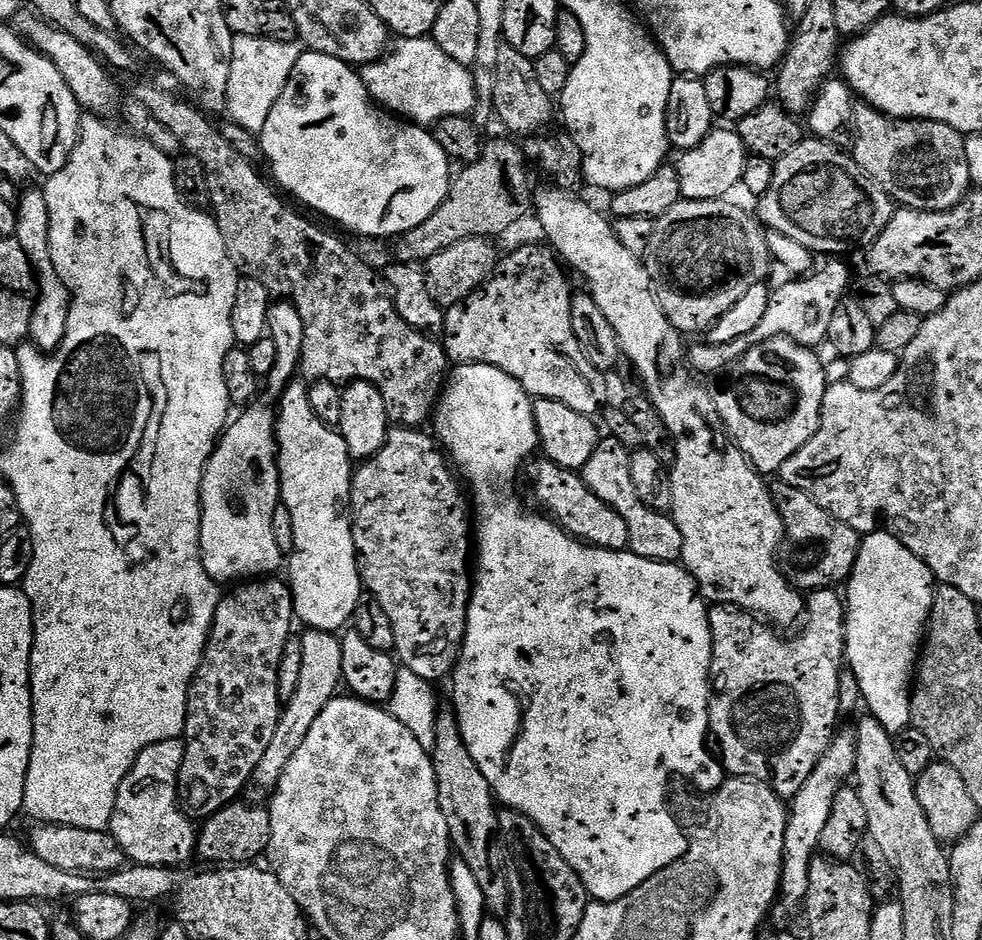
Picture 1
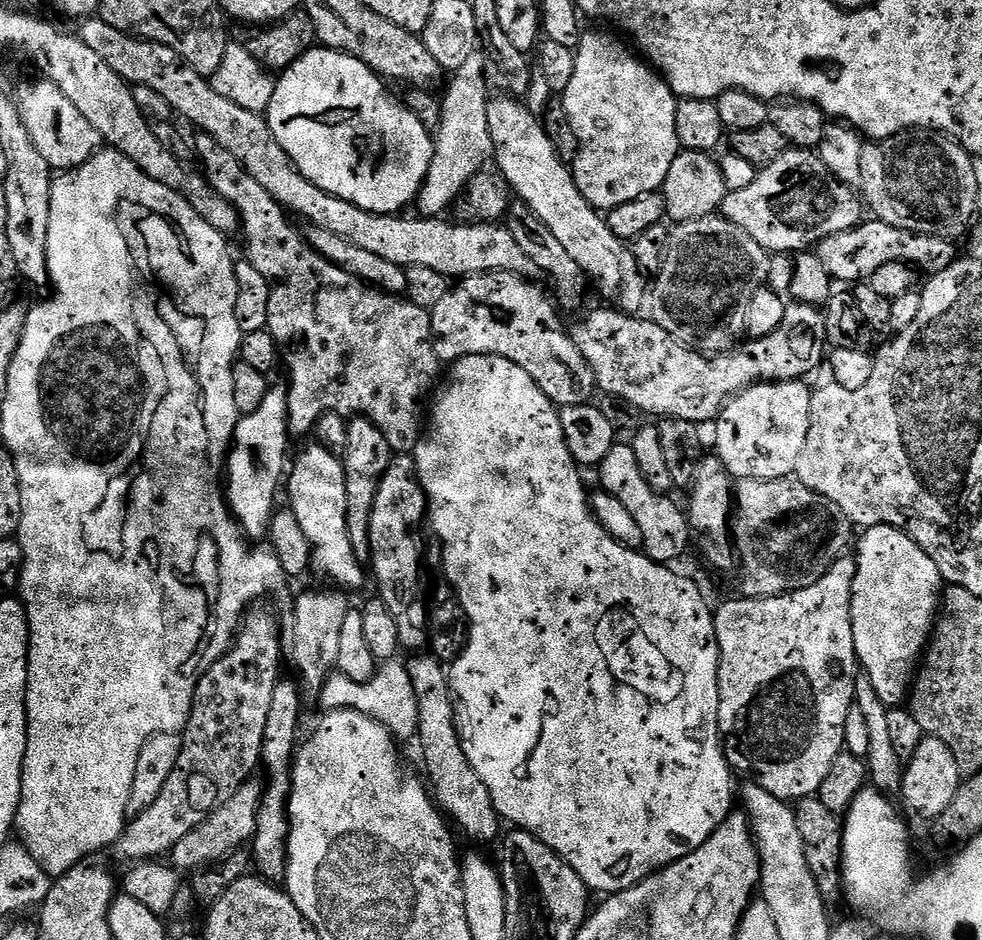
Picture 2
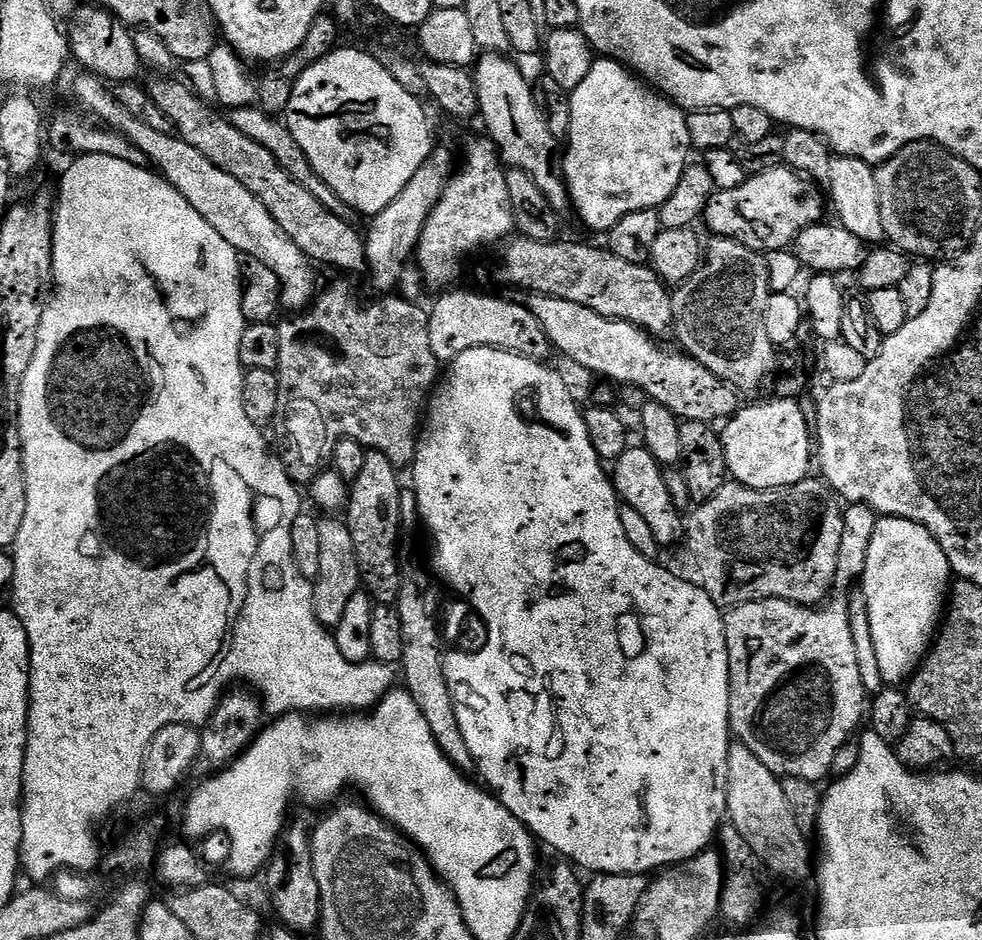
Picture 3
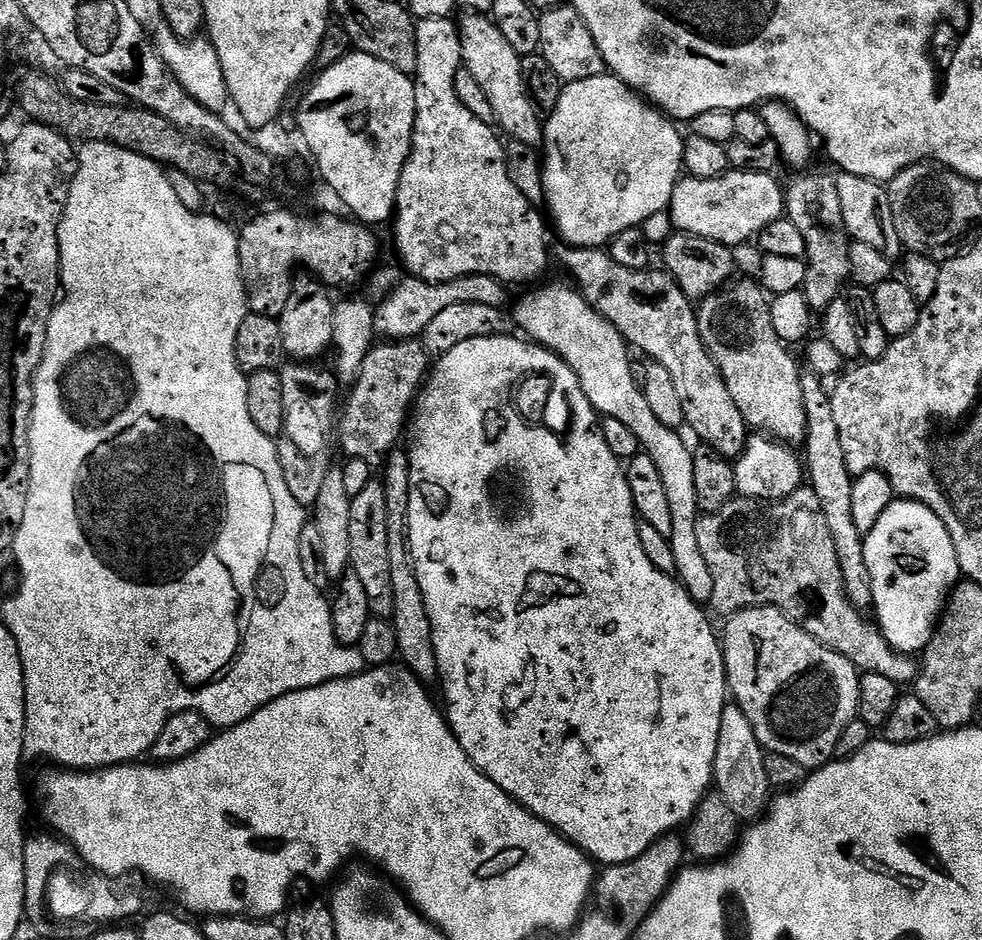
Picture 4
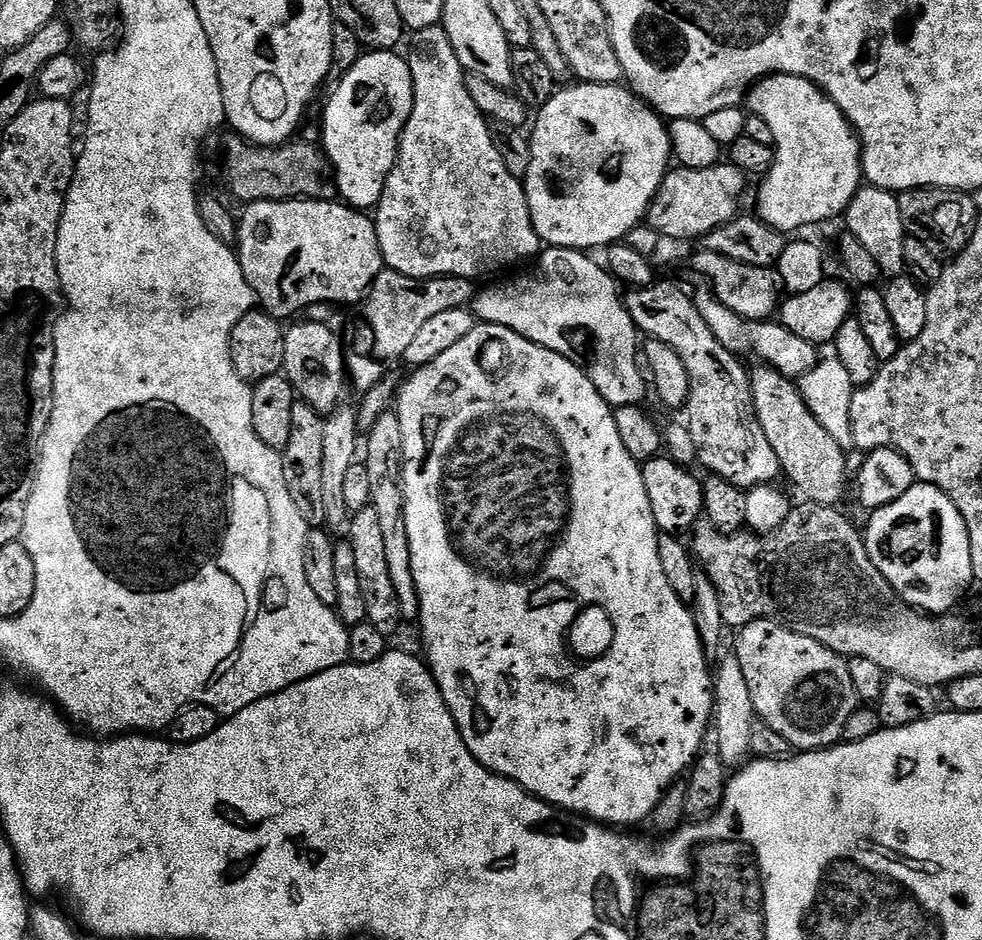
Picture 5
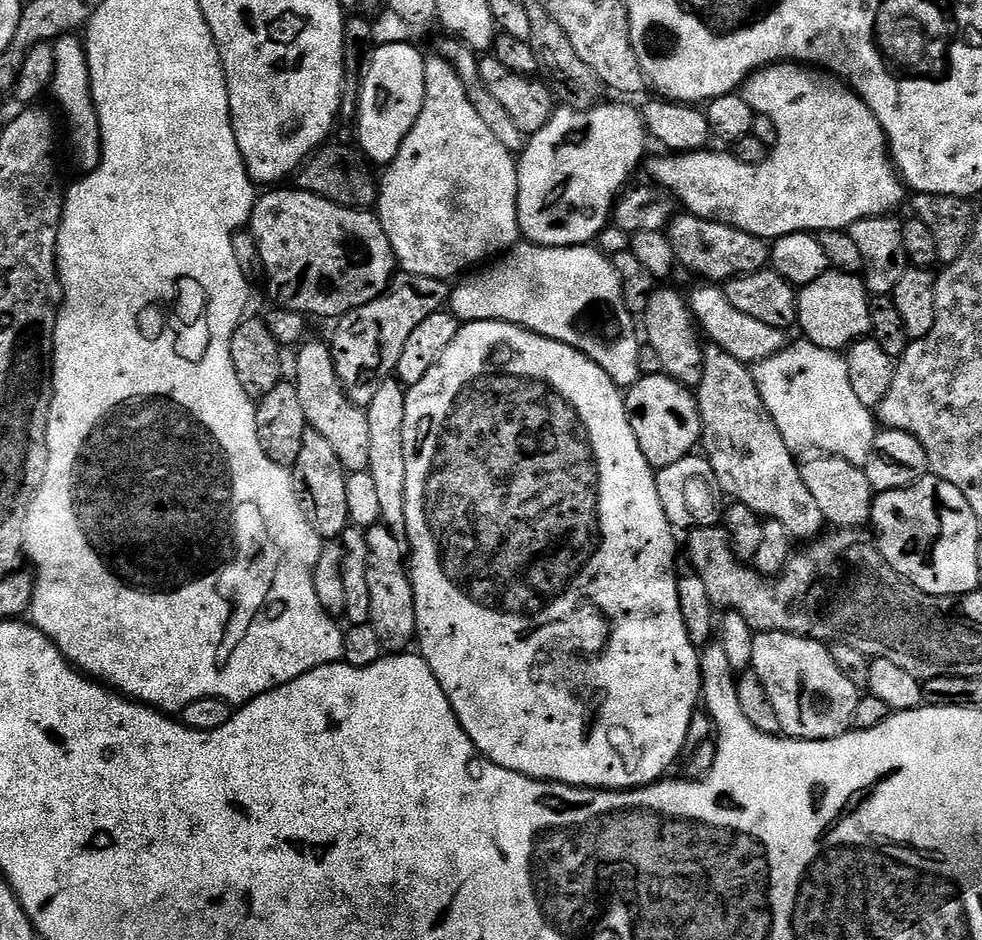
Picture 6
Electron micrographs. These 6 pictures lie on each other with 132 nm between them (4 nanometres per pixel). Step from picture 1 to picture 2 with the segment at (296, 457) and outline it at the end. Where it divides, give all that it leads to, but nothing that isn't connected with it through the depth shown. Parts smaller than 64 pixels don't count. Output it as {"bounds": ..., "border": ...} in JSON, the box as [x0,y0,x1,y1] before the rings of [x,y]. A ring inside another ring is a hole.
{"bounds":[286,444,364,589],"border":[[[309,444],[287,473],[286,492],[288,488],[287,503],[297,515],[306,538],[310,538],[311,571],[333,580],[337,589],[360,588],[364,584],[364,572],[350,546],[350,534],[346,530],[346,474],[341,457],[321,444]]]}

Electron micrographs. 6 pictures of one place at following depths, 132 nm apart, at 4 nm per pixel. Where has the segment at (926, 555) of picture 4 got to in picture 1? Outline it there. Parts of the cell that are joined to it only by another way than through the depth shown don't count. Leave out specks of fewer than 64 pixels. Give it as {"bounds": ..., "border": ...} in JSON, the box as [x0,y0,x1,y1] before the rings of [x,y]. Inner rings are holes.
{"bounds":[844,532,938,733],"border":[[[870,532],[861,539],[860,553],[852,575],[846,581],[846,619],[844,622],[844,654],[846,668],[858,678],[862,690],[863,707],[890,733],[912,727],[912,689],[918,671],[922,645],[934,594],[938,587],[931,570],[898,538],[888,532]]]}

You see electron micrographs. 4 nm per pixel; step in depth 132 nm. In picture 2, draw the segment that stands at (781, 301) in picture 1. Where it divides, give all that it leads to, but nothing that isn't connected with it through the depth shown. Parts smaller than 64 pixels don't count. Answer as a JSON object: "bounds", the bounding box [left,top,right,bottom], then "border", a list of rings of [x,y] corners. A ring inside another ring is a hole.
{"bounds":[570,302,829,426],"border":[[[795,302],[789,303],[784,310],[784,321],[782,326],[778,326],[778,330],[774,330],[774,334],[766,334],[766,338],[758,338],[757,340],[749,339],[747,342],[741,343],[739,346],[732,349],[730,352],[721,352],[719,354],[708,355],[702,352],[696,352],[692,348],[687,348],[682,342],[678,342],[678,338],[674,338],[670,334],[666,334],[666,330],[662,330],[662,326],[658,326],[655,320],[651,318],[645,318],[645,320],[639,320],[641,317],[636,314],[629,314],[617,310],[612,306],[603,306],[597,312],[589,314],[585,320],[580,320],[576,325],[571,325],[570,335],[578,346],[578,350],[582,354],[582,358],[586,358],[586,362],[594,370],[594,378],[596,379],[597,389],[601,393],[605,392],[608,396],[613,396],[616,400],[625,400],[628,404],[633,404],[640,412],[649,412],[650,415],[656,416],[652,418],[667,418],[669,420],[689,420],[691,424],[697,426],[704,426],[704,423],[715,421],[719,416],[721,410],[724,409],[724,405],[732,399],[733,396],[737,396],[738,393],[744,391],[745,388],[752,387],[753,384],[763,384],[765,382],[779,382],[782,380],[798,380],[803,381],[804,376],[808,376],[820,363],[825,363],[826,352],[824,356],[824,348],[829,347],[828,331],[826,330],[826,322],[824,321],[824,312],[821,311],[817,305],[814,304],[798,304]]]}

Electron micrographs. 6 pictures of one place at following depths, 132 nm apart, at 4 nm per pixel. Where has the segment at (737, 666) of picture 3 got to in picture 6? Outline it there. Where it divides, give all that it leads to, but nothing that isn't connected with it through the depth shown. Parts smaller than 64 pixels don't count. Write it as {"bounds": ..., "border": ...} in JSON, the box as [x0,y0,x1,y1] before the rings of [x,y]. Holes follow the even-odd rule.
{"bounds":[751,632,862,740],"border":[[[756,632],[754,635],[754,654],[752,655],[751,671],[756,672],[758,674],[758,682],[762,682],[762,686],[766,686],[766,698],[770,698],[770,706],[774,706],[774,710],[778,714],[780,732],[783,735],[794,740],[832,740],[835,736],[842,736],[852,728],[854,706],[858,706],[862,692],[858,685],[850,682],[850,678],[846,678],[846,674],[842,674],[842,670],[838,670],[838,666],[834,666],[834,658],[827,643],[811,640],[805,636],[795,636],[789,632]]]}

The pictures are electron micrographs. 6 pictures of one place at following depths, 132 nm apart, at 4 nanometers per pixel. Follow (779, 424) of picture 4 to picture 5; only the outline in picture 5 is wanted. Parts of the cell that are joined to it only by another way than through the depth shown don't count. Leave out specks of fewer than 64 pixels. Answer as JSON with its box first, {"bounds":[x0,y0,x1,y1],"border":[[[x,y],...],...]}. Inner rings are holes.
{"bounds":[752,366,850,505],"border":[[[756,366],[752,368],[752,397],[758,422],[762,422],[762,430],[774,454],[778,454],[778,462],[783,479],[789,480],[805,501],[814,504],[839,505],[844,491],[850,488],[850,472],[848,476],[848,460],[846,449],[830,434],[826,434],[826,426],[814,418],[810,406],[801,398],[797,385],[787,376],[783,376],[776,368]]]}

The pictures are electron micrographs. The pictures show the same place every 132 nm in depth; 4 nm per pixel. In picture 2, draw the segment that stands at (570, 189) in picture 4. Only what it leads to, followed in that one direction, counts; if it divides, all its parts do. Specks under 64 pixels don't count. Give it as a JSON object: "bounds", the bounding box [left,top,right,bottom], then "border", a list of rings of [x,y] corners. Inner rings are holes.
{"bounds":[562,31,682,210],"border":[[[585,31],[576,48],[574,79],[562,93],[565,112],[580,143],[580,153],[571,165],[572,177],[582,198],[597,210],[622,206],[622,202],[630,202],[642,194],[661,191],[666,174],[670,174],[670,162],[682,150],[676,129],[677,96],[664,77],[625,44],[604,32]]]}

